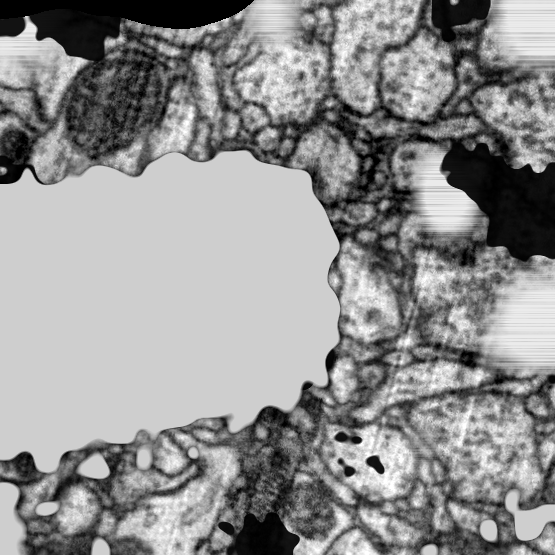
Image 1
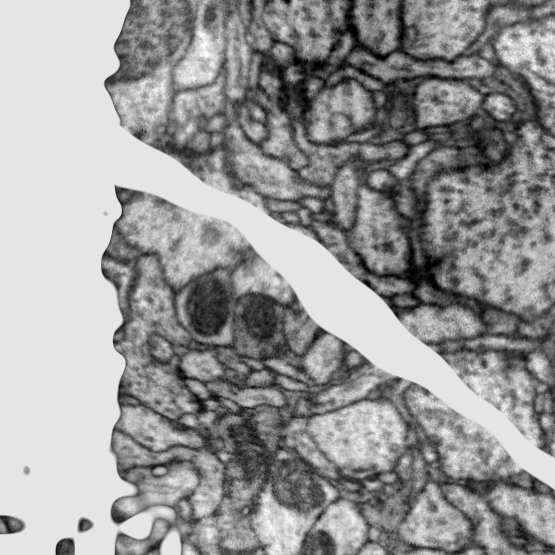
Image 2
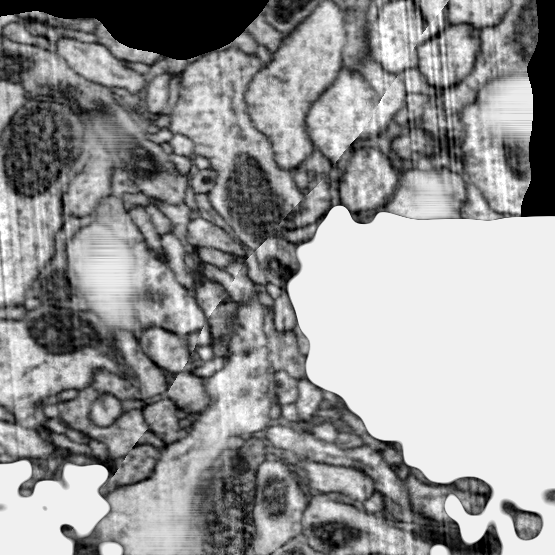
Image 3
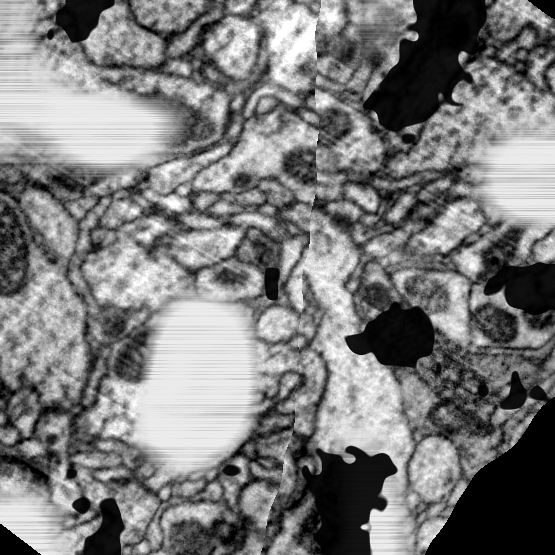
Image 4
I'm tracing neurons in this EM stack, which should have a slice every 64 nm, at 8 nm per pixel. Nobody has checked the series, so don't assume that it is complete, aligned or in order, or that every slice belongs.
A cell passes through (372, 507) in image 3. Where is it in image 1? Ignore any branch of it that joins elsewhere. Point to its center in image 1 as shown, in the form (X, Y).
(418, 500)

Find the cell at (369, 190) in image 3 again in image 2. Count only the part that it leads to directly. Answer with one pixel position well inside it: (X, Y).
(440, 102)

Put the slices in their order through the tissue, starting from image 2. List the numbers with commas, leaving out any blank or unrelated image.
2, 1, 4, 3

